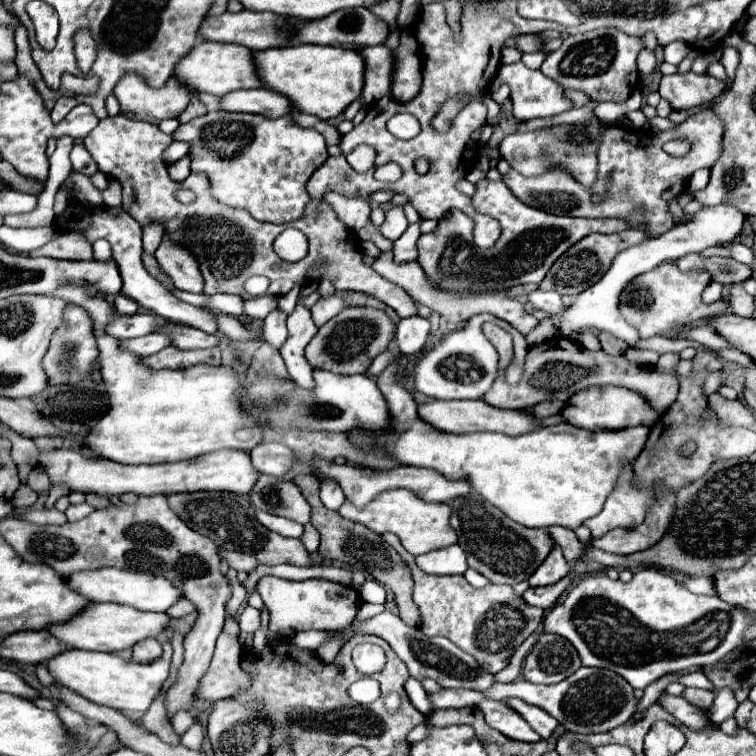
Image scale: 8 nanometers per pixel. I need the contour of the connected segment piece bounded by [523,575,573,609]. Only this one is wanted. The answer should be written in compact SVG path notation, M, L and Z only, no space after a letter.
M567 575L567 577L559 579L559 581L553 583L553 585L529 587L529 589L523 593L523 599L525 599L527 603L531 603L531 605L539 605L541 609L551 609L551 607L557 603L559 595L571 585L571 581L573 581L573 577Z

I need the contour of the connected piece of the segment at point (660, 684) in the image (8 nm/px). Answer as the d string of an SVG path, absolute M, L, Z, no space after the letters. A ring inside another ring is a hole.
M677 673L661 677L656 682L650 684L645 690L643 697L637 705L637 712L647 710L652 704L656 703L659 695L666 689L672 682L677 682L679 675Z

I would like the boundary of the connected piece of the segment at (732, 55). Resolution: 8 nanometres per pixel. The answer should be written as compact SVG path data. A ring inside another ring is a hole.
M724 47L720 61L727 73L727 77L729 77L729 81L733 81L740 61L738 51L735 51L733 47Z

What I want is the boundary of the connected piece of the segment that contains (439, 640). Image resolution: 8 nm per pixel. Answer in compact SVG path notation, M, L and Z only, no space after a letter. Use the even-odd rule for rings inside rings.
M383 611L381 615L375 615L365 621L353 621L347 629L341 629L335 637L325 641L317 649L317 655L323 661L333 661L333 657L343 647L345 637L355 637L355 635L377 635L377 637L385 639L393 647L393 651L405 661L411 677L415 677L415 679L431 677L441 687L465 687L465 689L475 689L475 691L489 689L493 685L493 675L487 673L485 669L479 669L479 663L469 653L463 653L457 645L453 645L445 637L423 637L423 633L419 633L419 629L405 625L401 621L401 617L391 611Z

